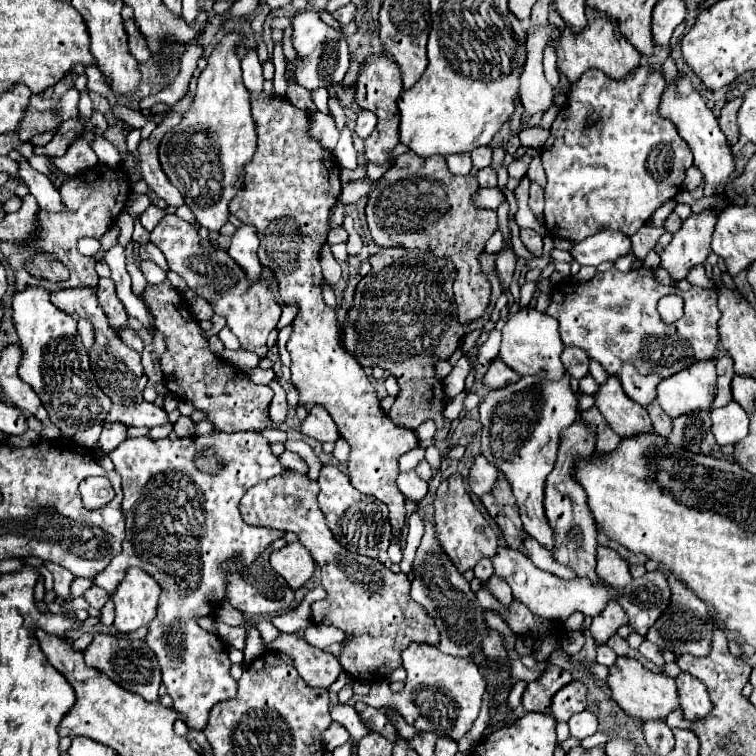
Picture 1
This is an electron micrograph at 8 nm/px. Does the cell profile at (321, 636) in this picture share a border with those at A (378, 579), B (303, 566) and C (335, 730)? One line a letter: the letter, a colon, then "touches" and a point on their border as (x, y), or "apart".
A: touches (331, 625)
B: apart
C: apart

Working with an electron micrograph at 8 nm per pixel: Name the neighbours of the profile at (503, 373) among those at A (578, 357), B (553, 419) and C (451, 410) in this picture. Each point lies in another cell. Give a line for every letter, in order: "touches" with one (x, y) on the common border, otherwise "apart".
A: apart
B: touches (507, 384)
C: apart

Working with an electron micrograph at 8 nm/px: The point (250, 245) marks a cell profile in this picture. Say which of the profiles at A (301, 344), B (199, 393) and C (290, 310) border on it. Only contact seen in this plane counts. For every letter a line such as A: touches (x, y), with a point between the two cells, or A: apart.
A: touches (258, 240)
B: apart
C: apart

